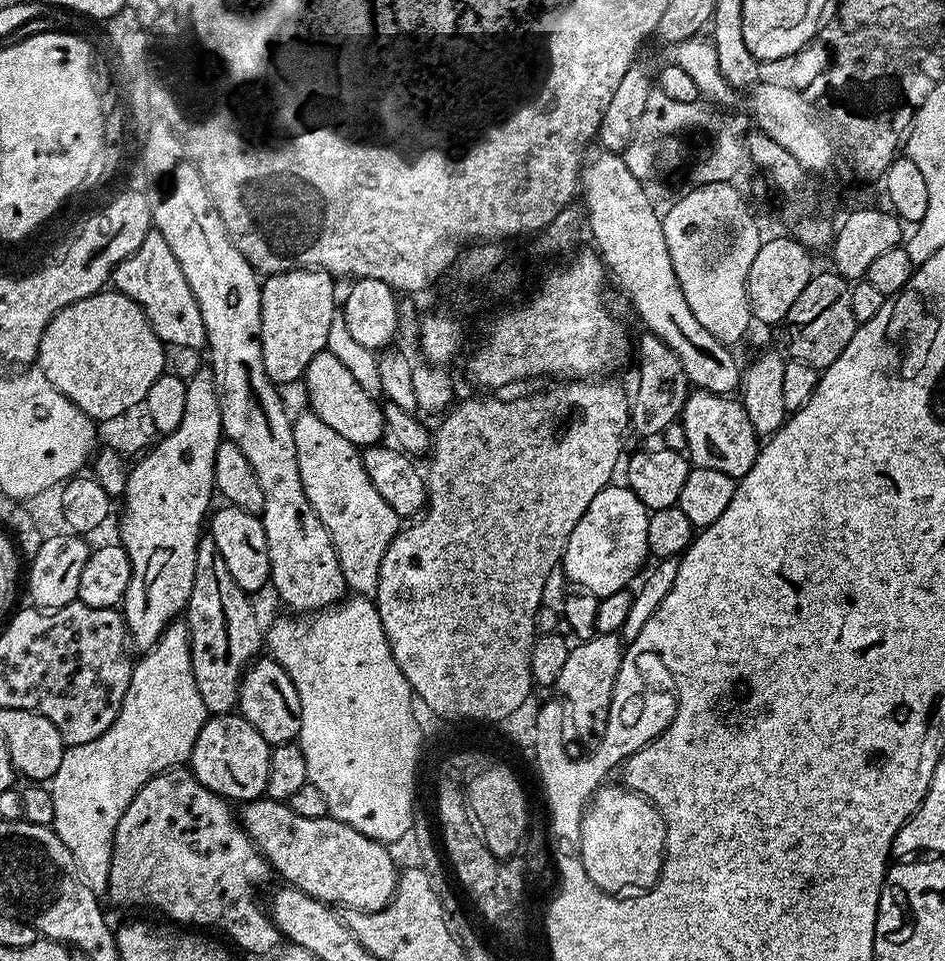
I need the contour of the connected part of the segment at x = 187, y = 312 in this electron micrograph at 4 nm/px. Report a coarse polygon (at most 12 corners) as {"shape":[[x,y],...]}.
{"shape":[[153,230],[110,284],[165,346],[205,347],[198,302]]}

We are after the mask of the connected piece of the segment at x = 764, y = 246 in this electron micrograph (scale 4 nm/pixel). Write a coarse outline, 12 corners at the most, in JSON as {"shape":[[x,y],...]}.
{"shape":[[788,234],[765,239],[748,275],[753,321],[780,324],[814,274]]}

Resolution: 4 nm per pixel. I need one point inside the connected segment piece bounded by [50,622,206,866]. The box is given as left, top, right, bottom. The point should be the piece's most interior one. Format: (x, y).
(160, 719)

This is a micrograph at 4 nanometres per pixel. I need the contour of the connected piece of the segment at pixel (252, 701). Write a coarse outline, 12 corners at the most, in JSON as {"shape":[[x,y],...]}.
{"shape":[[277,660],[240,677],[238,712],[270,746],[291,744],[302,702]]}

